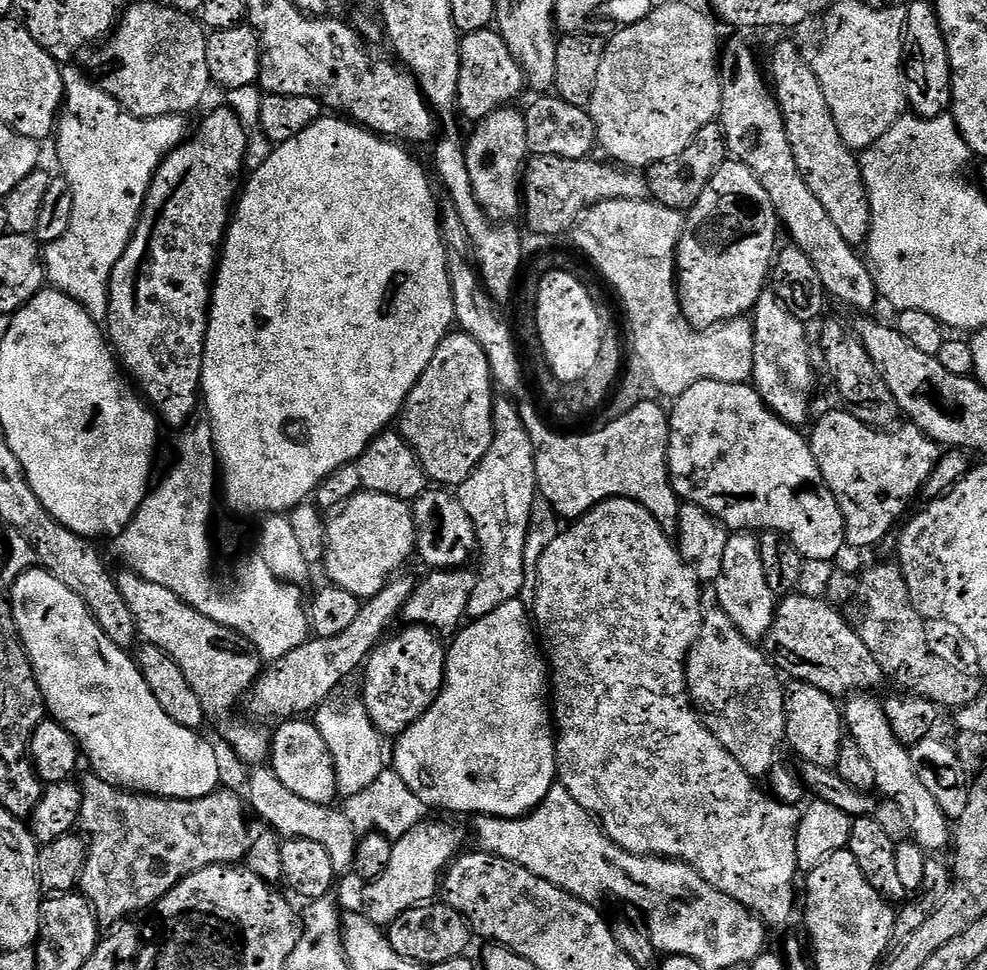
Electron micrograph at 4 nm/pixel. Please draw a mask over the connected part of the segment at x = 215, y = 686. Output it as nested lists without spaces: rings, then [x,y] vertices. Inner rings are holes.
[[[124,570],[124,573],[119,573],[116,576],[116,585],[136,618],[139,635],[145,636],[143,639],[147,643],[158,645],[170,658],[174,658],[174,662],[178,662],[182,674],[186,674],[186,680],[198,694],[205,713],[228,712],[235,706],[236,700],[243,701],[252,691],[252,685],[256,683],[262,671],[262,657],[256,651],[255,645],[241,632],[211,620],[197,608],[192,608],[178,594],[174,594],[174,590],[158,586],[144,576],[139,576],[137,572]]]

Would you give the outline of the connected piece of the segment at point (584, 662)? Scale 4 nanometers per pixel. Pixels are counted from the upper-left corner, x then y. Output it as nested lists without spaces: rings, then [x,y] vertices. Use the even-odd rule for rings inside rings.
[[[614,496],[595,504],[589,512],[567,525],[561,536],[556,536],[544,548],[540,565],[536,568],[536,601],[530,604],[534,628],[550,669],[550,700],[554,705],[554,728],[556,731],[556,763],[559,779],[572,795],[597,817],[605,816],[612,825],[606,828],[618,843],[632,852],[660,852],[661,857],[681,856],[700,876],[720,887],[734,899],[752,909],[765,925],[784,924],[796,908],[796,828],[801,813],[783,800],[770,798],[767,791],[759,788],[757,781],[722,746],[719,735],[702,719],[688,694],[684,663],[688,651],[700,629],[701,581],[691,564],[680,554],[673,537],[664,531],[661,524],[636,500]]]

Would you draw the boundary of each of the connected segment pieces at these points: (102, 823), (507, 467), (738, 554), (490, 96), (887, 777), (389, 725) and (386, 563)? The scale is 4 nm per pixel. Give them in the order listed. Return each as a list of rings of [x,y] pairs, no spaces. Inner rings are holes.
[[[92,774],[88,781],[83,781],[84,797],[82,798],[82,810],[80,811],[80,824],[88,831],[86,835],[86,855],[84,857],[84,869],[78,881],[78,888],[83,895],[88,897],[92,903],[92,908],[104,926],[119,924],[121,920],[131,917],[131,912],[136,912],[139,908],[155,905],[157,900],[167,894],[177,882],[184,879],[191,872],[197,872],[199,868],[208,868],[212,864],[231,864],[239,865],[247,857],[248,846],[250,843],[250,831],[248,832],[248,820],[244,817],[244,806],[246,810],[246,800],[236,792],[224,792],[217,790],[209,793],[208,796],[194,798],[193,800],[169,800],[167,796],[149,796],[141,794],[135,790],[129,790],[113,784],[107,778]]]
[[[497,395],[492,402],[492,441],[486,454],[468,477],[458,486],[458,495],[462,502],[462,510],[466,510],[466,518],[476,531],[478,545],[478,560],[480,568],[476,572],[476,585],[468,603],[467,615],[475,618],[485,616],[499,604],[509,598],[521,595],[524,588],[524,559],[528,556],[528,527],[532,524],[532,507],[538,504],[538,489],[536,486],[536,455],[530,434],[520,417],[519,407],[511,404],[509,397]]]
[[[740,530],[729,535],[726,542],[726,554],[722,554],[722,570],[720,571],[720,577],[714,582],[714,588],[716,588],[715,603],[731,618],[734,626],[738,626],[740,633],[747,640],[763,641],[771,628],[771,623],[774,622],[778,596],[777,593],[770,590],[770,582],[766,582],[766,570],[762,566],[760,541],[751,531]]]
[[[491,27],[477,32],[469,32],[460,41],[460,69],[458,70],[458,90],[456,103],[459,111],[478,122],[495,108],[512,102],[520,91],[525,91],[524,72],[507,48],[506,42]]]
[[[872,694],[849,695],[846,700],[848,705],[846,703],[843,705],[842,715],[851,739],[856,740],[858,746],[862,746],[862,752],[866,754],[866,758],[870,758],[870,766],[874,766],[875,787],[881,788],[890,799],[896,800],[902,815],[912,816],[912,830],[921,848],[947,849],[954,836],[950,827],[950,817],[942,810],[938,798],[934,798],[928,784],[922,782],[916,764],[912,760],[909,745],[903,744],[897,738],[888,721],[883,703],[868,695]]]
[[[404,626],[397,636],[389,635],[387,639],[376,645],[368,659],[362,665],[362,699],[370,718],[381,733],[398,734],[412,724],[425,710],[436,701],[436,695],[444,685],[445,645],[440,645],[437,633],[428,626]]]
[[[360,490],[357,491],[357,493],[357,496],[350,497],[349,500],[346,501],[345,504],[333,514],[332,517],[327,517],[327,528],[325,530],[325,554],[322,561],[322,568],[325,568],[325,570],[328,571],[328,576],[332,579],[329,581],[331,581],[335,587],[346,590],[350,594],[357,596],[361,601],[365,601],[371,600],[372,597],[377,596],[377,594],[383,590],[386,581],[397,575],[397,573],[403,569],[400,567],[402,567],[403,564],[411,558],[411,556],[414,556],[414,553],[416,552],[416,520],[412,516],[412,504],[409,503],[409,501],[399,500],[393,496],[378,494],[377,492],[370,492],[367,490]]]

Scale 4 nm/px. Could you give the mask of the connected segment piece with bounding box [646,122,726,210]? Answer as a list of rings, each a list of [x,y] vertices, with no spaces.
[[[716,122],[706,123],[697,130],[684,150],[671,155],[670,158],[662,158],[647,165],[647,191],[656,203],[664,204],[668,208],[683,209],[700,197],[701,190],[708,185],[710,178],[716,173],[716,167],[723,164],[725,159],[726,145],[723,128]]]

